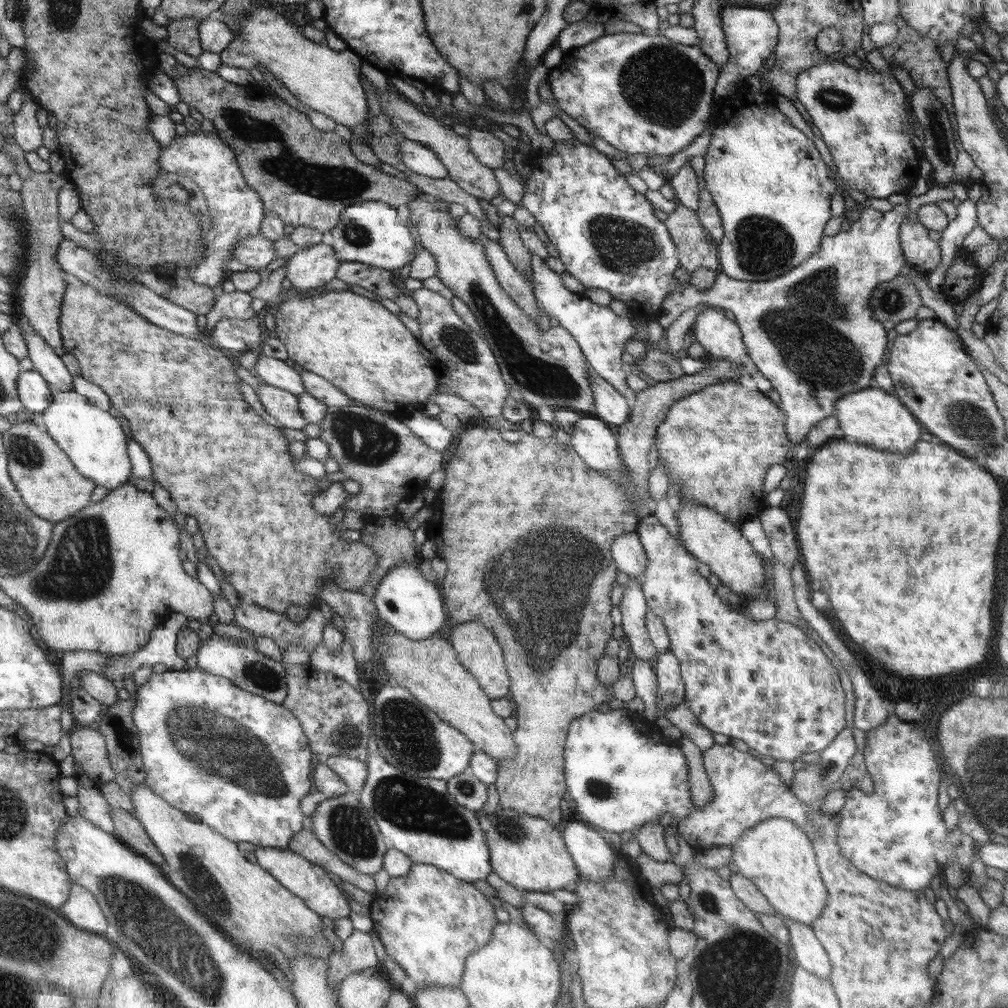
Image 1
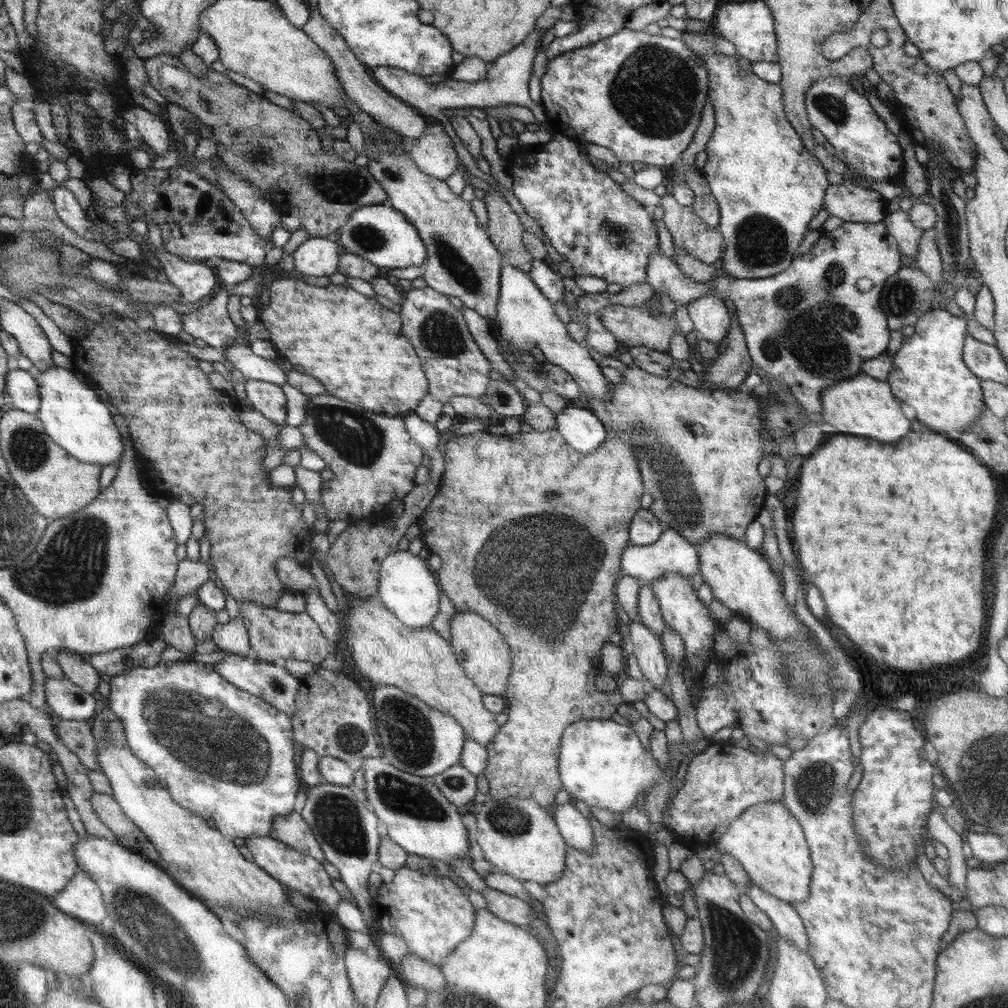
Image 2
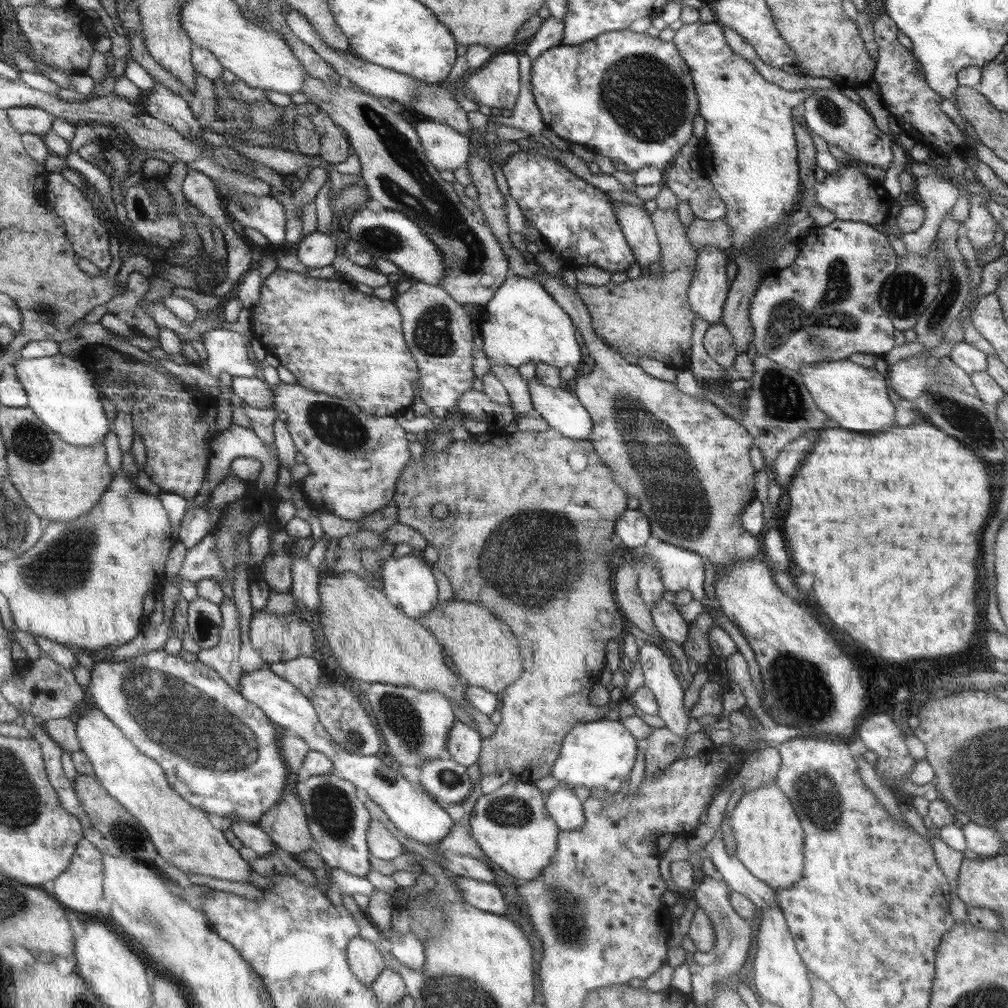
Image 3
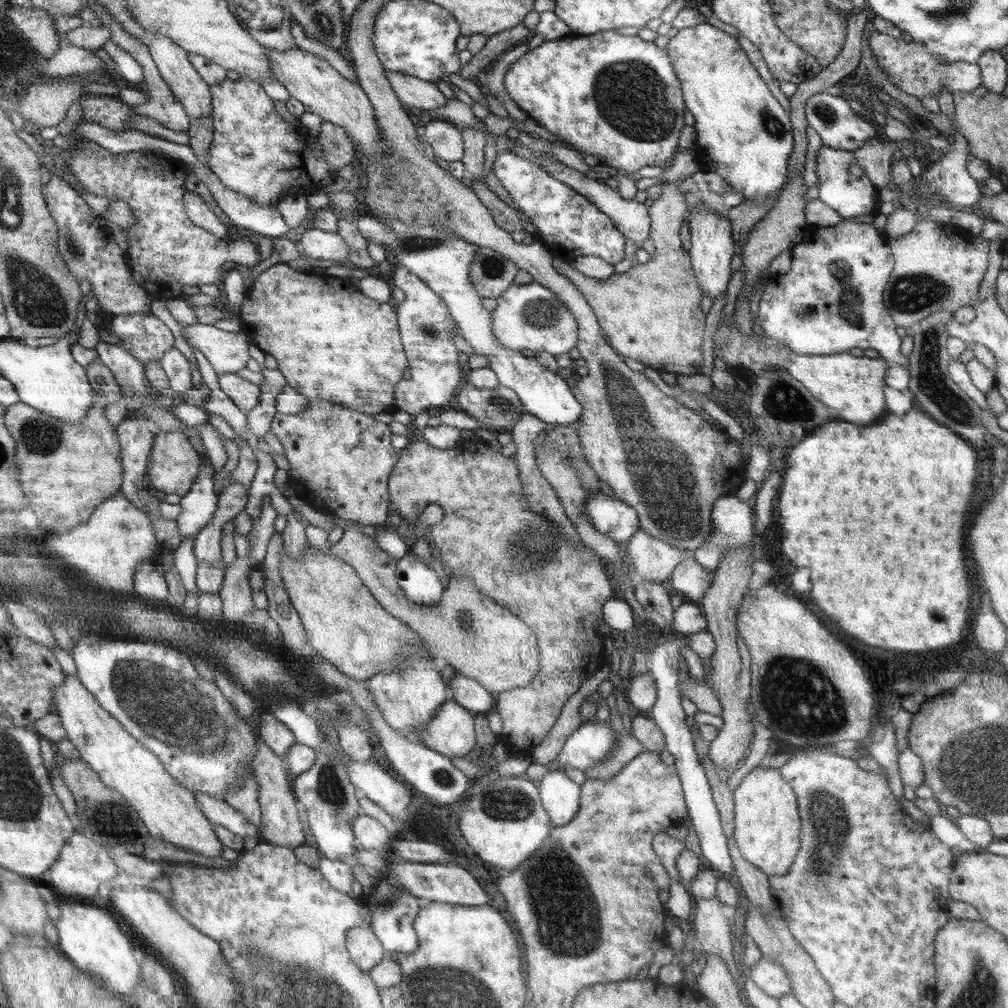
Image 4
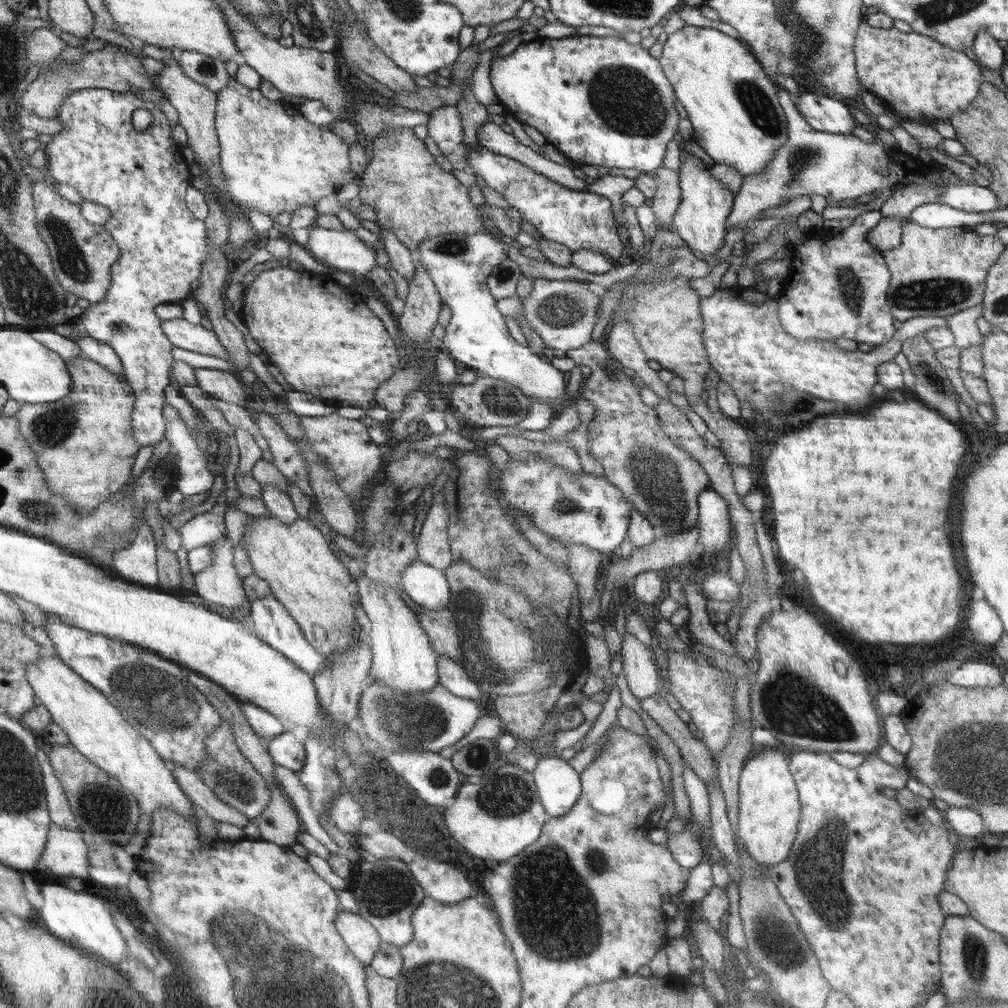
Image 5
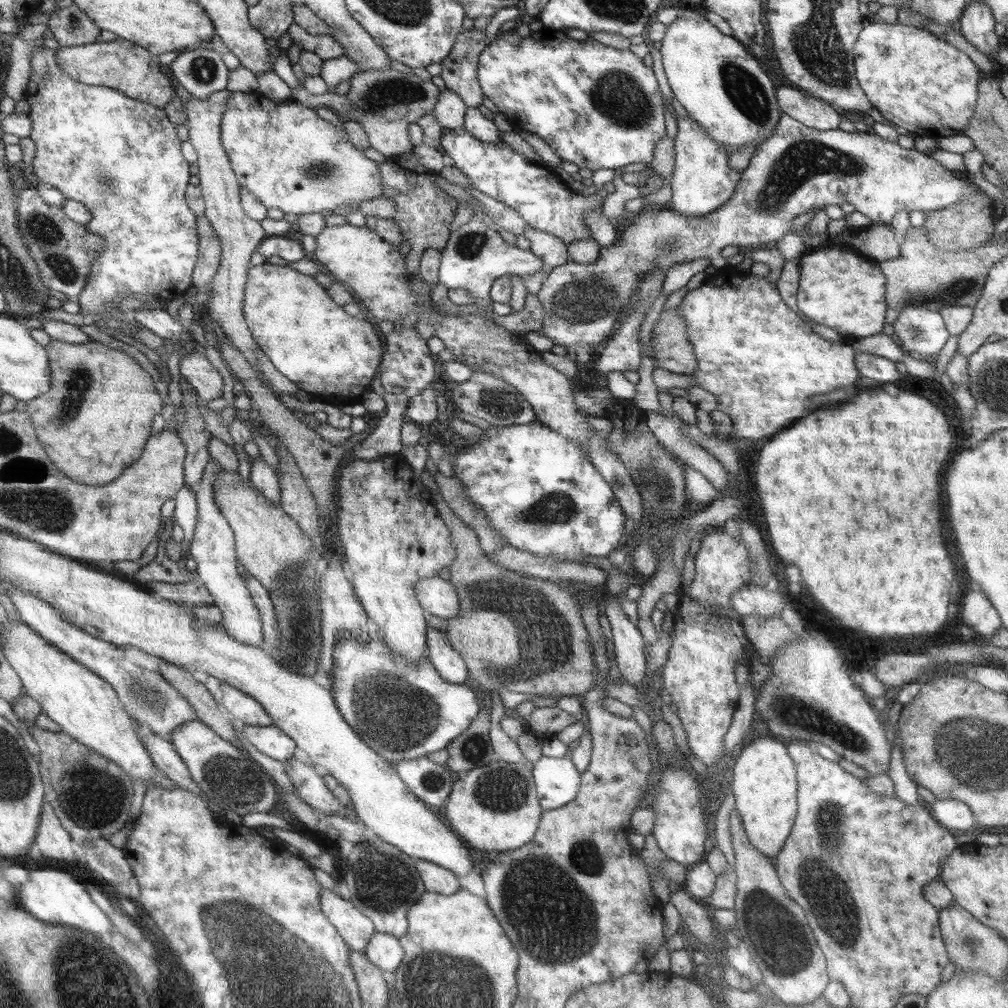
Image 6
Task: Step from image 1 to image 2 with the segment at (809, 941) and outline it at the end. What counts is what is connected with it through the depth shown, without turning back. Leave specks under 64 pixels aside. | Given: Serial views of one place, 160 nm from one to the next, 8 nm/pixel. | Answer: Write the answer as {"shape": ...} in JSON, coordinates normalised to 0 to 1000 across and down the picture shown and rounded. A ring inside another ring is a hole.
{"shape":[[[746,873],[739,887],[754,903],[760,906],[773,928],[786,934],[794,942],[802,940],[797,913],[783,895],[770,891]]]}

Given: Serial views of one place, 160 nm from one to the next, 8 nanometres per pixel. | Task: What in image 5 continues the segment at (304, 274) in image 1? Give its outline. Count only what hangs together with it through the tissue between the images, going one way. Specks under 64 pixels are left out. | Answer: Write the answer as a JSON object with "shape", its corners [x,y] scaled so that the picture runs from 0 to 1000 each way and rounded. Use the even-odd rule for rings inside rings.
{"shape":[[[309,224],[303,246],[330,268],[344,270],[356,278],[365,277],[365,270],[374,263],[373,247],[346,227]]]}

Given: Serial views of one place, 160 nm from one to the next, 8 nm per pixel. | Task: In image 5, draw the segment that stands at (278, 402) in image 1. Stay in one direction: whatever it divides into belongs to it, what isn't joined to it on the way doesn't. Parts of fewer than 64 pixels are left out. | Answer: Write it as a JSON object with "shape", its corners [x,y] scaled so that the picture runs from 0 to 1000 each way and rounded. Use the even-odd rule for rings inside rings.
{"shape":[[[193,365],[195,383],[216,397],[240,404],[246,403],[249,384],[242,382],[235,371],[206,366]]]}

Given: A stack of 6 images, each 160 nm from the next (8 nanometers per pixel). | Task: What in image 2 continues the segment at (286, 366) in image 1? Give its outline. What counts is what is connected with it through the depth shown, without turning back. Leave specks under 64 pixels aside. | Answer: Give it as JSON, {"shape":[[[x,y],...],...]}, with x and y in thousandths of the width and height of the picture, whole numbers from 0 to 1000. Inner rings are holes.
{"shape":[[[230,338],[222,347],[224,357],[244,376],[266,378],[275,382],[285,380],[284,367],[277,357],[266,357],[250,350],[240,338]]]}

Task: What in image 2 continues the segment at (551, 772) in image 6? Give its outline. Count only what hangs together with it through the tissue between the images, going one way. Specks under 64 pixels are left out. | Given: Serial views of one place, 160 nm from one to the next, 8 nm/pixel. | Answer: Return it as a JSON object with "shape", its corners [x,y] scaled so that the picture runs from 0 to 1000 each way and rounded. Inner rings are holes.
{"shape":[[[569,796],[553,798],[549,802],[552,817],[565,841],[575,845],[587,845],[588,823],[584,813],[573,804]]]}

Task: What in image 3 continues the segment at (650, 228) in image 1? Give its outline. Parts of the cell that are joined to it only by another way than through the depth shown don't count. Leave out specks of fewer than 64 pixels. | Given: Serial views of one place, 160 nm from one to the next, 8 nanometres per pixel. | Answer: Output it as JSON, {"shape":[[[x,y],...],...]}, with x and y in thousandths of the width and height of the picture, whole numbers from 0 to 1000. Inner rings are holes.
{"shape":[[[514,151],[498,164],[498,171],[504,181],[506,192],[513,198],[519,214],[534,227],[546,248],[554,250],[560,257],[565,256],[571,262],[594,264],[606,272],[622,270],[630,260],[629,250],[619,235],[619,228],[615,227],[615,219],[611,218],[610,203],[606,201],[607,195],[604,191],[571,176],[546,154]]]}

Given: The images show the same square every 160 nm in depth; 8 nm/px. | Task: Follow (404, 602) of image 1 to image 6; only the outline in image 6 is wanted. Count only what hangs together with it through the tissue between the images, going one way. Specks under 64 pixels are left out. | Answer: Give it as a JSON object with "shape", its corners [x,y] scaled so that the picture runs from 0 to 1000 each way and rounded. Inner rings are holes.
{"shape":[[[436,572],[419,574],[413,578],[412,586],[424,609],[443,615],[454,612],[456,595],[447,577]]]}

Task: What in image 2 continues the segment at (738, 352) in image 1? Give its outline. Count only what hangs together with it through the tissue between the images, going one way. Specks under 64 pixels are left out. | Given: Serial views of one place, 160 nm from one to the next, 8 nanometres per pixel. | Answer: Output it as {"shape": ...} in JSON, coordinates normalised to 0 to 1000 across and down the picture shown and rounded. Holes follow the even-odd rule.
{"shape":[[[698,291],[690,298],[686,298],[682,308],[694,336],[712,341],[717,338],[727,316],[712,291]]]}

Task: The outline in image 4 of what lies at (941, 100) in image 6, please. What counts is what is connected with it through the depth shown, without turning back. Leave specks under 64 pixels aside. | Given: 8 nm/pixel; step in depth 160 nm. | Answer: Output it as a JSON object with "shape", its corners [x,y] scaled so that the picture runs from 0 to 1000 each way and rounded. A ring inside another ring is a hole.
{"shape":[[[861,27],[859,36],[863,50],[869,58],[871,65],[880,73],[881,79],[899,93],[903,93],[912,99],[917,96],[931,96],[935,88],[940,92],[964,91],[974,85],[975,77],[969,63],[961,63],[955,60],[939,63],[932,56],[926,55],[916,44],[910,42],[898,42],[895,38],[888,38],[881,34],[873,33]]]}

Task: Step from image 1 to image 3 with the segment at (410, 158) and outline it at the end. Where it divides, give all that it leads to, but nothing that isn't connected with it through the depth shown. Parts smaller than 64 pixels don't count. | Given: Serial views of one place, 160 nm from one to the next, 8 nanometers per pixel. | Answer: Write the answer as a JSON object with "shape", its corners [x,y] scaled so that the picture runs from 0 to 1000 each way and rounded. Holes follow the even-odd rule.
{"shape":[[[427,119],[417,121],[413,129],[425,161],[433,169],[449,171],[462,164],[468,145],[465,137],[446,125]]]}

